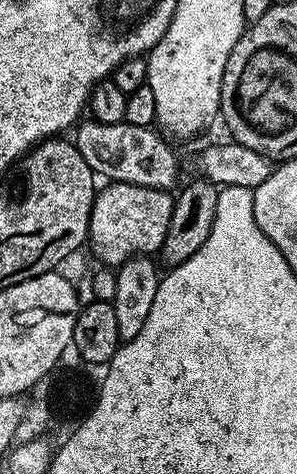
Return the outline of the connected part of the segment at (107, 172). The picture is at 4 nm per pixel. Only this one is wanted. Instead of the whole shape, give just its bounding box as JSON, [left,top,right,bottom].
[71,121,178,191]

